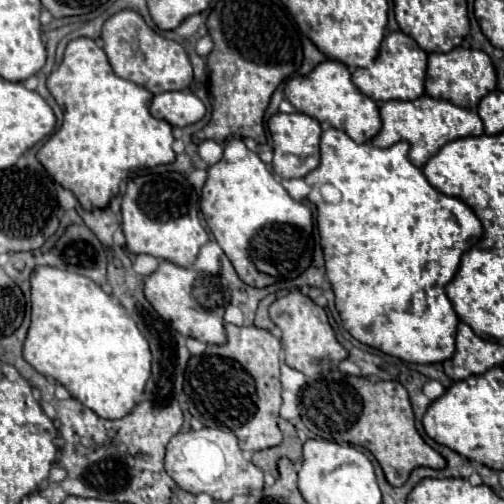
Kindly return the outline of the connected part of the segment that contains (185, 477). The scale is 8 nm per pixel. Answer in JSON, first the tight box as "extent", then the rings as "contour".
{"extent":[165,428,263,502],"contour":[[[201,428],[197,432],[179,432],[167,444],[165,454],[165,470],[177,482],[177,486],[191,494],[209,494],[217,502],[229,502],[237,494],[249,494],[253,490],[263,490],[263,472],[249,460],[243,458],[243,452],[237,444],[237,436],[233,432],[225,432],[219,428]]]}

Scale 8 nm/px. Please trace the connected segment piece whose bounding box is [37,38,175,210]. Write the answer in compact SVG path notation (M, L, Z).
M77 38L67 44L63 62L51 72L47 78L47 88L53 98L63 104L63 126L57 130L37 152L37 160L45 166L45 170L67 190L71 190L85 210L105 208L111 196L119 194L119 184L135 170L155 168L159 164L169 164L175 160L173 152L173 126L165 120L157 120L151 116L149 106L153 94L129 80L119 78L103 48L95 44L91 38Z

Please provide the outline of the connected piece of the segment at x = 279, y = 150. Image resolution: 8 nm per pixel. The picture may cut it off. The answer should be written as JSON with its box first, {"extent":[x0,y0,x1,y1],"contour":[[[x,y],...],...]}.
{"extent":[267,112,321,178],"contour":[[[303,112],[291,114],[275,114],[269,118],[267,128],[273,138],[273,170],[281,178],[303,178],[311,170],[319,166],[319,140],[321,140],[321,126],[315,118]]]}

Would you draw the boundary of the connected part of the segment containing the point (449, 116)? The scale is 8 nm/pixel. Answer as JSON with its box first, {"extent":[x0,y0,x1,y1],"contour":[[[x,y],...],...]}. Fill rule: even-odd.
{"extent":[371,94,485,168],"contour":[[[425,94],[411,102],[399,102],[399,100],[385,102],[381,106],[381,122],[383,122],[383,128],[371,140],[371,144],[377,148],[389,148],[389,146],[397,144],[399,140],[407,140],[411,144],[409,158],[417,168],[423,168],[423,164],[431,156],[435,156],[435,152],[439,152],[439,148],[443,148],[443,144],[447,144],[451,140],[459,140],[463,136],[483,136],[485,134],[483,122],[475,112],[455,106],[447,100],[437,100],[431,96],[425,96]]]}

